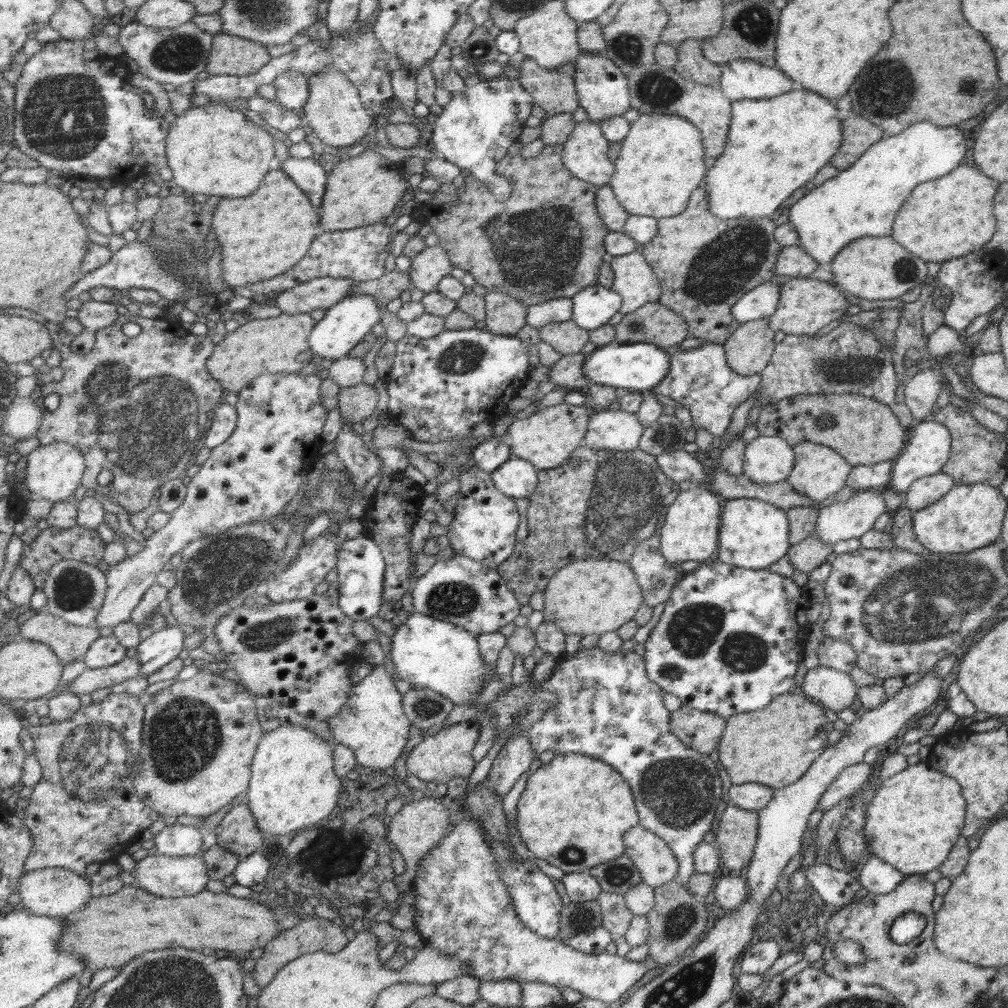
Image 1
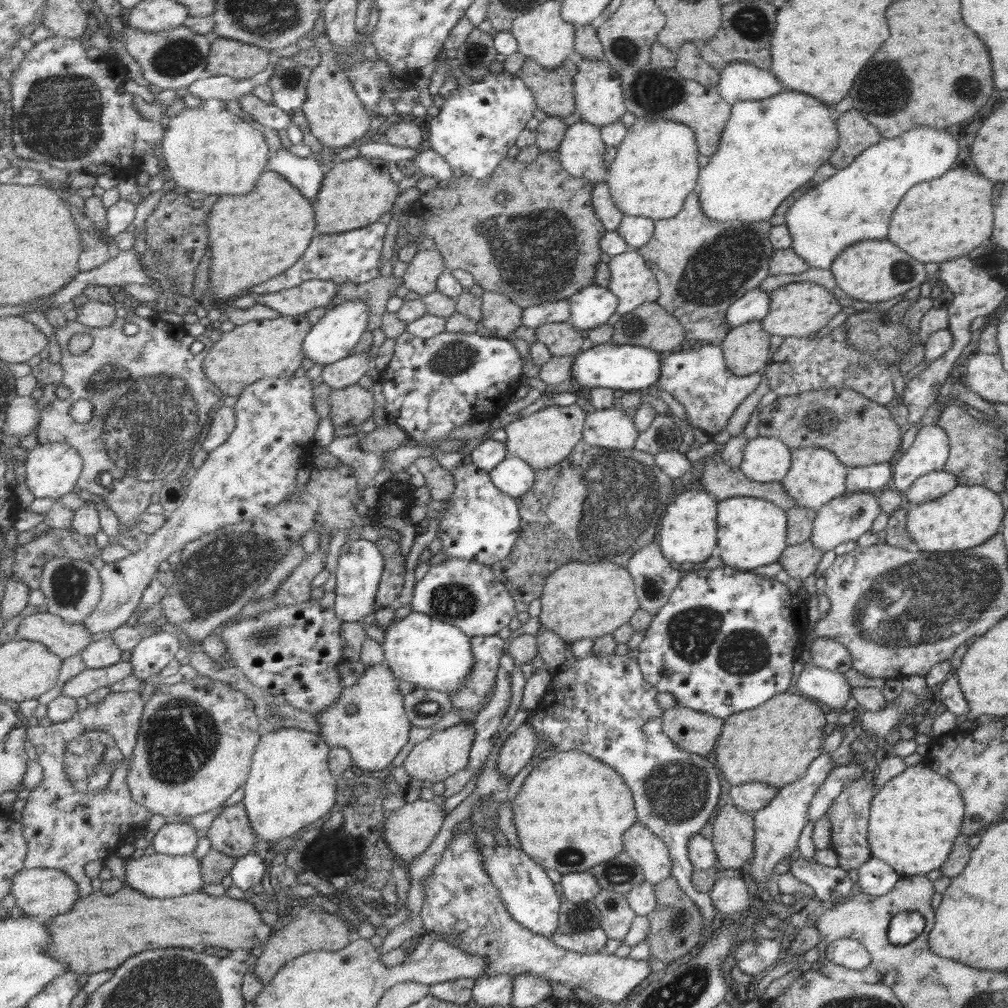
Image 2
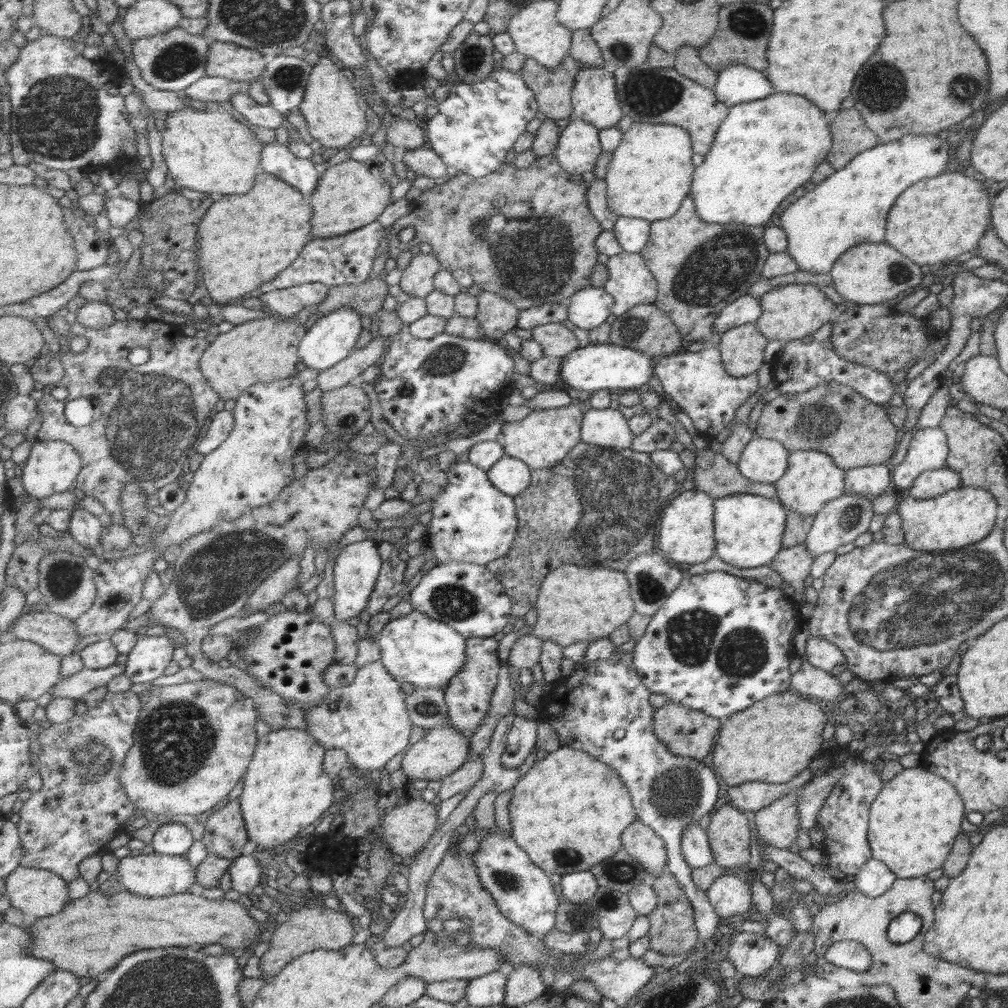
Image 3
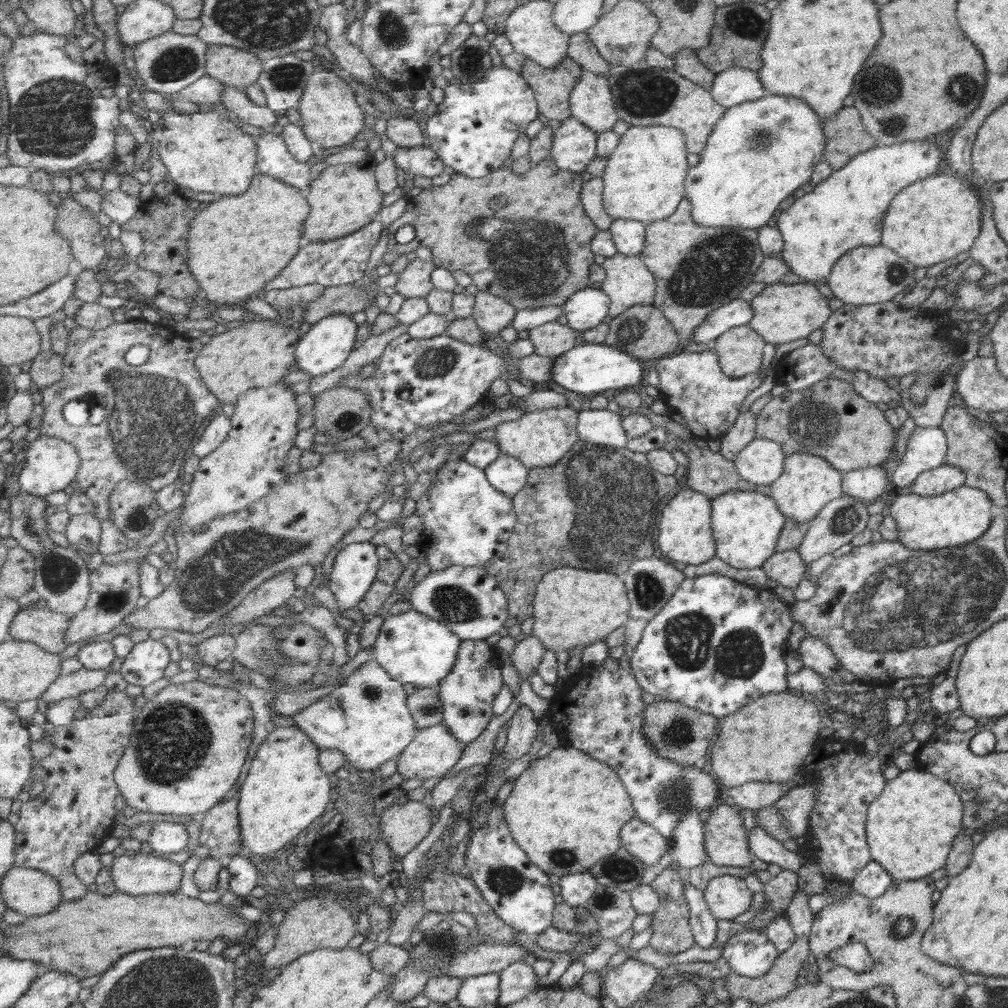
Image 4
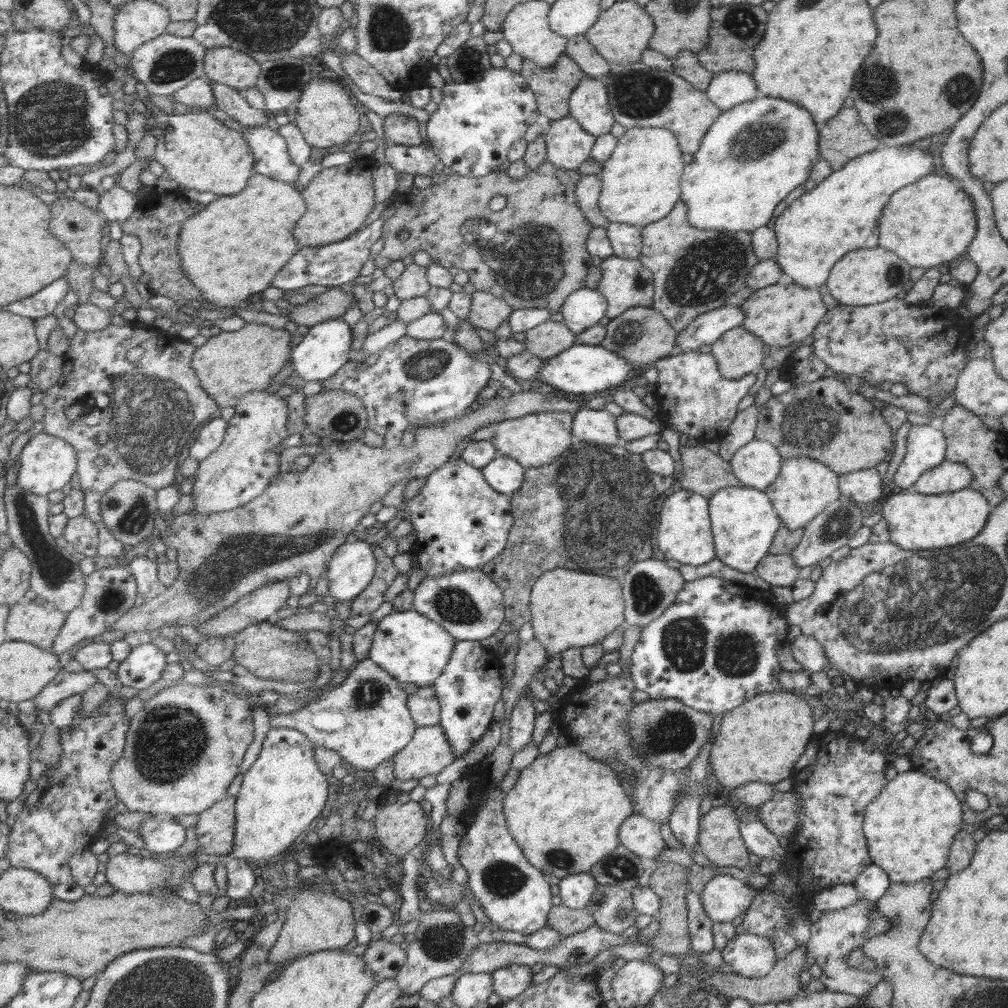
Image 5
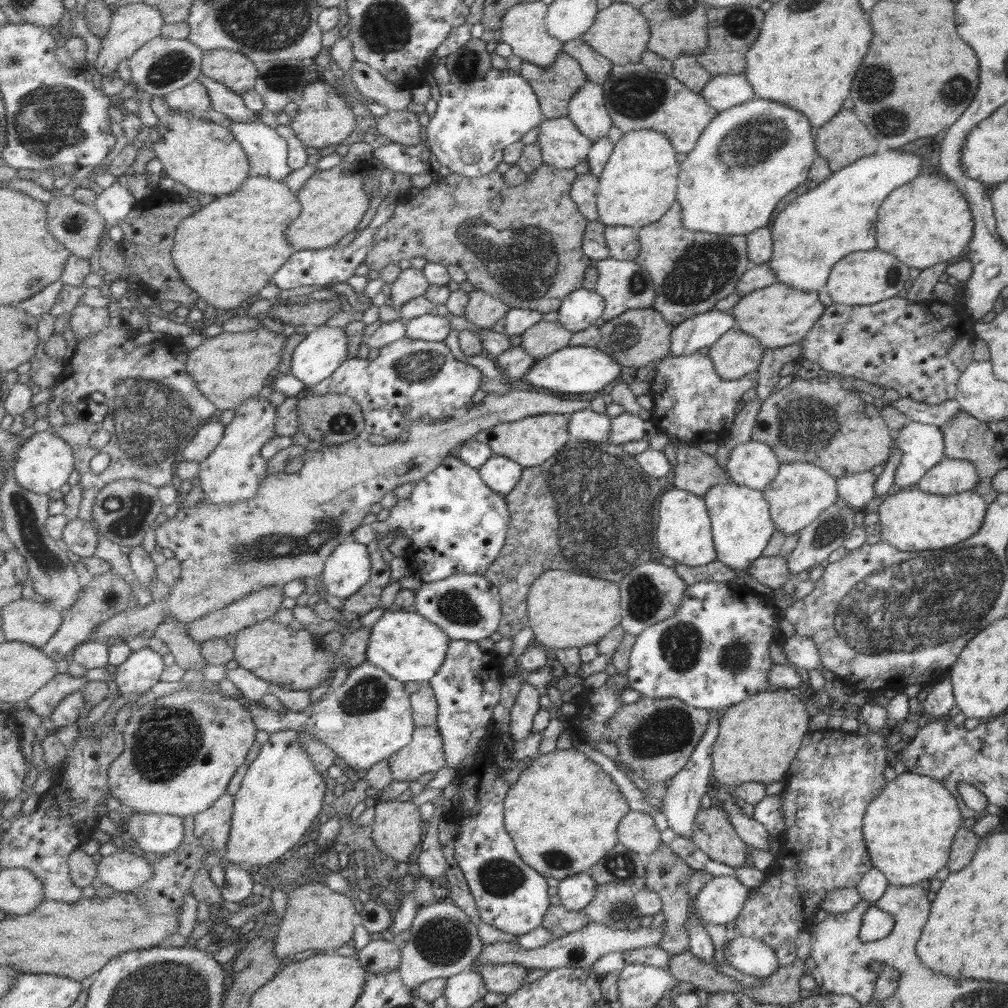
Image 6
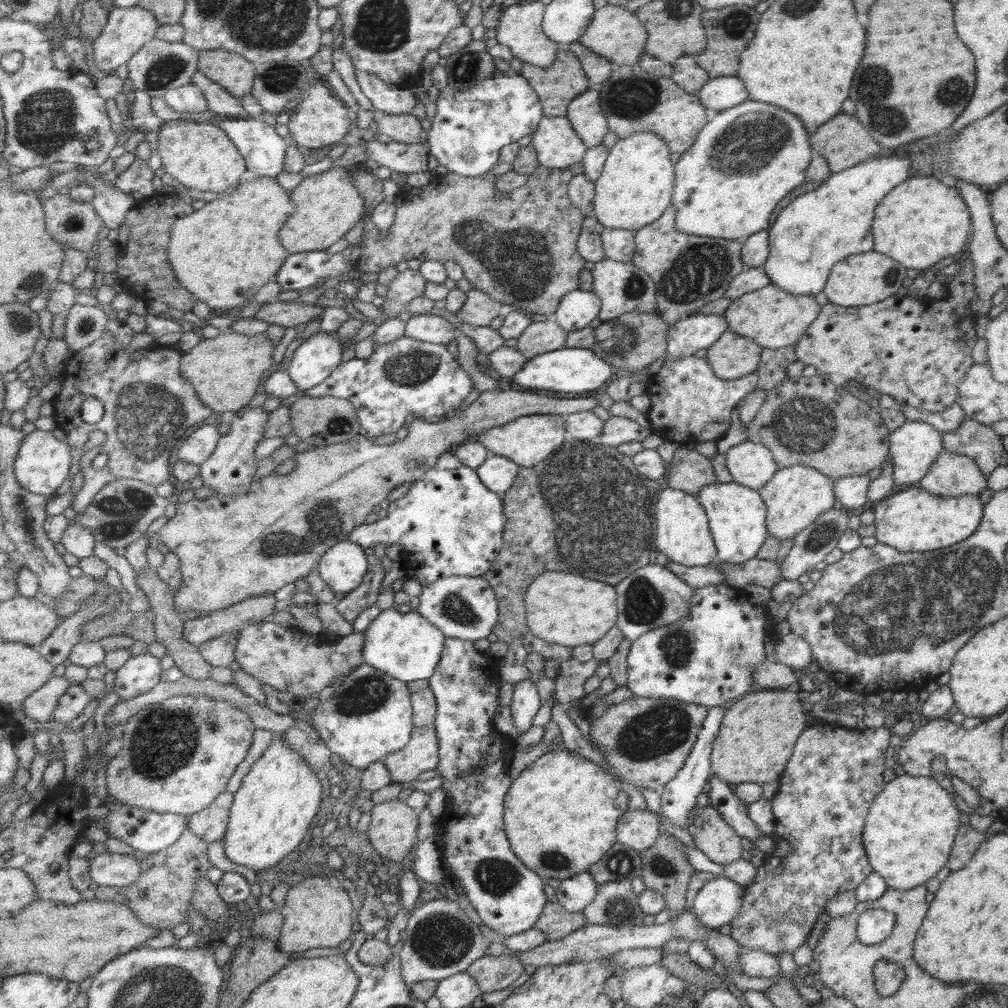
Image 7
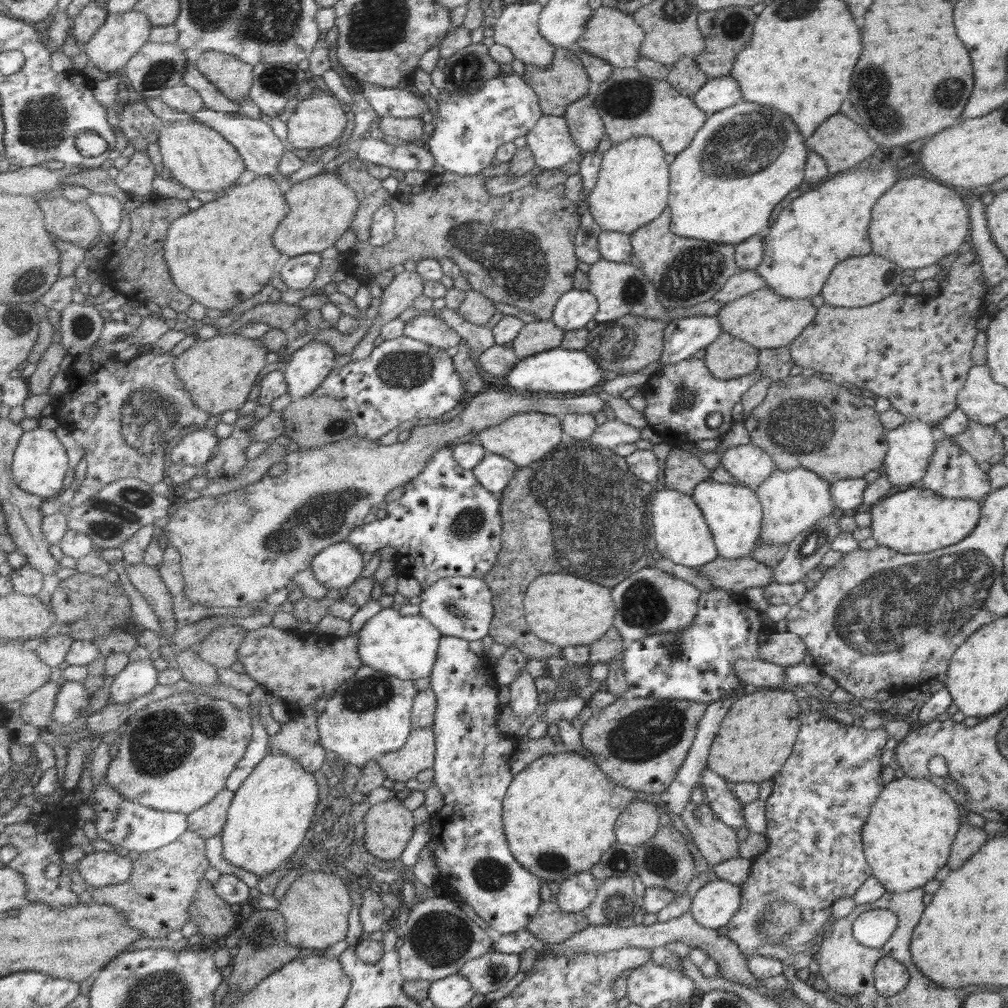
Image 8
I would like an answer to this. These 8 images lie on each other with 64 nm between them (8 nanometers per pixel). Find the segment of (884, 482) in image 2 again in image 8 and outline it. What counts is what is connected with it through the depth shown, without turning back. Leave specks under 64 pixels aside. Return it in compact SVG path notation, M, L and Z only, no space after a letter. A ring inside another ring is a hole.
M863 477L841 479L829 483L829 495L831 495L831 502L836 512L848 513L858 510L865 486Z

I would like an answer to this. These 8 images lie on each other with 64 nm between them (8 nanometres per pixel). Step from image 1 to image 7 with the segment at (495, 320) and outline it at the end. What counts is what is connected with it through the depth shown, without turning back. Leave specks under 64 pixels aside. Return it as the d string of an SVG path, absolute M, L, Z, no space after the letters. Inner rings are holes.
M472 288L468 293L467 302L455 315L464 322L475 326L491 326L491 322L506 313L507 307L501 301L494 299L481 290Z

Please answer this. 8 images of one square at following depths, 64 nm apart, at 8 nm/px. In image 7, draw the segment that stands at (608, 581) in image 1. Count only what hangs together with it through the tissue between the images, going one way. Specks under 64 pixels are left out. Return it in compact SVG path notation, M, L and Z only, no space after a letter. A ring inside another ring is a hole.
M547 572L532 583L526 594L528 626L539 639L565 647L593 644L602 640L619 621L616 585L578 574Z

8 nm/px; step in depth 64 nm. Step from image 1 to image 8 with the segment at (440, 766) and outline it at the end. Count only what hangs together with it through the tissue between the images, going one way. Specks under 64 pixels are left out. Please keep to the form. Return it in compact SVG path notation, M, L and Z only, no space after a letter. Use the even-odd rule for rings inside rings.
M416 727L401 750L385 754L377 762L387 773L387 778L395 783L406 783L417 778L417 774L422 770L434 768L436 752L433 727Z

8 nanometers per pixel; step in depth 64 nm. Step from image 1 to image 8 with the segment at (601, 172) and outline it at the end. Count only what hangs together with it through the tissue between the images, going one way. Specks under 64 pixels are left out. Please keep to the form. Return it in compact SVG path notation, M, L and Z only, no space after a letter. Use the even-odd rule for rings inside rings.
M544 114L537 122L537 126L525 138L528 141L527 146L534 151L533 155L540 170L559 169L569 162L577 161L583 152L582 148L578 146L578 142L574 140L574 136L571 135L567 119L553 114Z

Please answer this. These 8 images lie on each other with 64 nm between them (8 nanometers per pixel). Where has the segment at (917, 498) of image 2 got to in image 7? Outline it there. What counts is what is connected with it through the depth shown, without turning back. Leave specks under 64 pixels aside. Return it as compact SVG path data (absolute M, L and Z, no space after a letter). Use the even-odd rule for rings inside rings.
M944 449L937 454L933 464L927 468L927 472L918 480L916 486L925 490L929 494L936 494L944 497L957 497L963 493L978 495L986 488L986 480L979 472L977 466L971 458L955 454L955 452L945 452Z

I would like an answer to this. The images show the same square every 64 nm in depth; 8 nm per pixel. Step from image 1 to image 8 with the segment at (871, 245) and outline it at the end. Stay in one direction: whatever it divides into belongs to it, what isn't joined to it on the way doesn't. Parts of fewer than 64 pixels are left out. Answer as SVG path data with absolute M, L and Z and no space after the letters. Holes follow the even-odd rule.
M873 253L843 259L832 268L821 288L823 302L831 306L855 308L879 302L893 294L900 285L902 268L893 261Z

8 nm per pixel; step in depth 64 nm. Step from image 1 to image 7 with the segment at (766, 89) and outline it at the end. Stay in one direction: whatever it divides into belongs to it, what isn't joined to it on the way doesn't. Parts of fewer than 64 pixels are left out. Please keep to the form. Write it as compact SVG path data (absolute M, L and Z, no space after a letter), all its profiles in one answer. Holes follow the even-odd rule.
M735 75L709 78L697 93L699 102L712 114L730 109L749 99L742 79Z

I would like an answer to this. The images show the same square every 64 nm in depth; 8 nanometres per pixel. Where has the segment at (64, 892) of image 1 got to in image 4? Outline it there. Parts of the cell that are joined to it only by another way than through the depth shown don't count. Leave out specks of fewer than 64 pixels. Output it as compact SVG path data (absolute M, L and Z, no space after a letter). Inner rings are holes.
M17 866L7 872L1 896L8 908L25 917L55 912L55 908L64 901L63 889L53 875Z

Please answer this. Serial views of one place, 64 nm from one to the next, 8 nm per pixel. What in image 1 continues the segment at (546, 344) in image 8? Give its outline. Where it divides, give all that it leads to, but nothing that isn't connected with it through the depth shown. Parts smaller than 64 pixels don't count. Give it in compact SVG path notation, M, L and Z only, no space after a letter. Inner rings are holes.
M574 319L567 322L554 322L541 327L538 332L541 340L553 345L564 355L581 352L585 344L591 340L591 333L581 328Z

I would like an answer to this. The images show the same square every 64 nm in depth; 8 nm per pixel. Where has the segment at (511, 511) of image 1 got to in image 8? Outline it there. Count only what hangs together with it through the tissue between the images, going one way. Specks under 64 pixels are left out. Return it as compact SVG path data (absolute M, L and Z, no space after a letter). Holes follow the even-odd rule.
M448 446L435 452L429 460L429 466L404 487L405 494L387 504L385 517L353 529L348 541L361 552L374 553L383 546L393 547L396 550L393 558L396 572L400 576L418 579L423 591L447 577L473 576L483 579L494 568L499 553L503 550L502 502L499 496L487 490L473 470L459 465L454 451Z

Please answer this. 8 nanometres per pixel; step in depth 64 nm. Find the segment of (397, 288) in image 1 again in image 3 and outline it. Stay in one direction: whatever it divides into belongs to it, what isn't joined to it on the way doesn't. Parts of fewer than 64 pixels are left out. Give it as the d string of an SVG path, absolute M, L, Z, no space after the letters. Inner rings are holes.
M378 277L359 285L330 286L328 297L316 305L315 313L322 317L343 307L353 307L359 313L371 317L372 314L383 313L381 308L387 296L389 284Z

